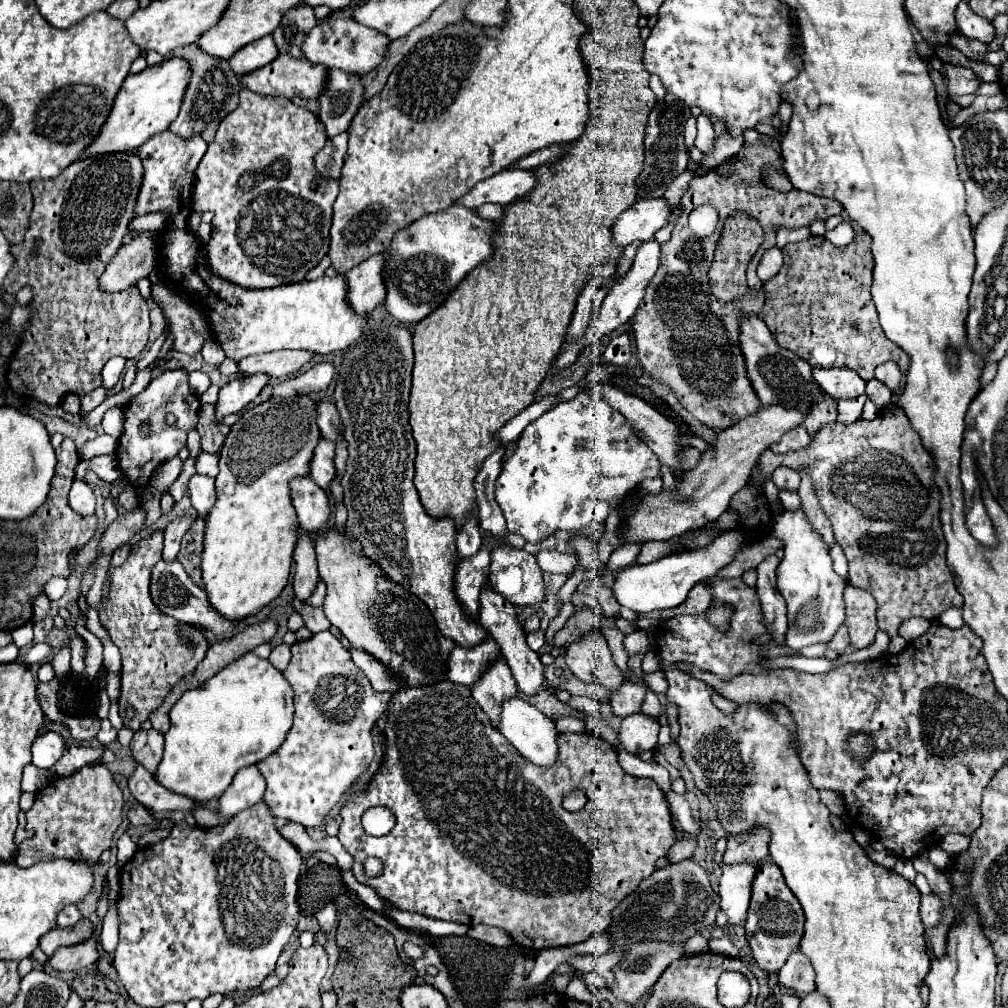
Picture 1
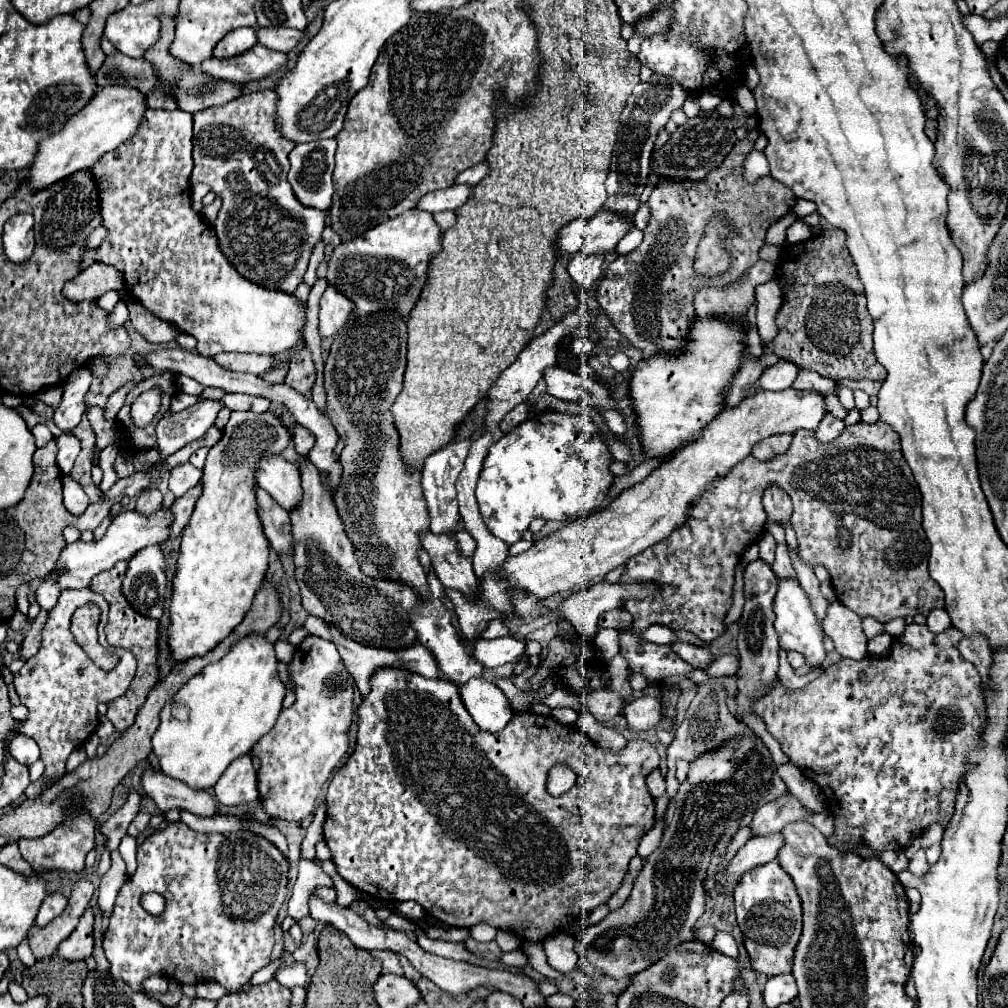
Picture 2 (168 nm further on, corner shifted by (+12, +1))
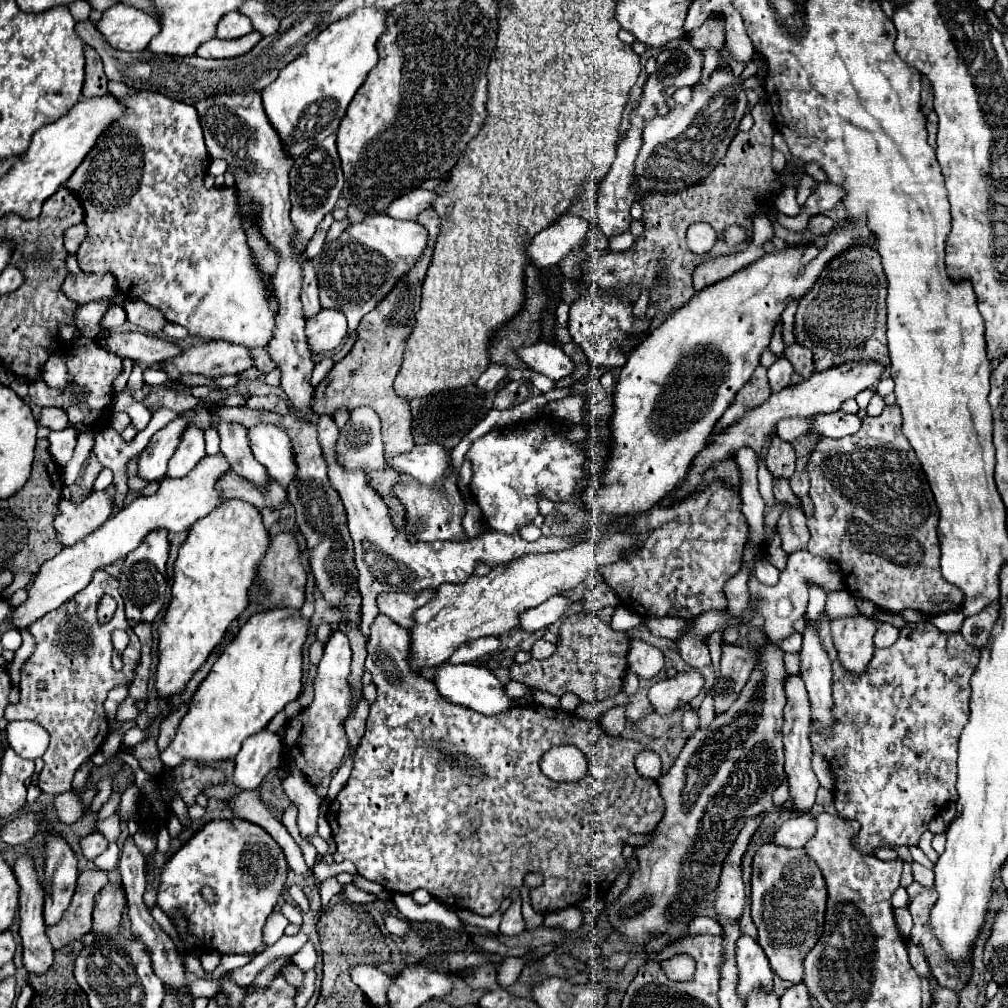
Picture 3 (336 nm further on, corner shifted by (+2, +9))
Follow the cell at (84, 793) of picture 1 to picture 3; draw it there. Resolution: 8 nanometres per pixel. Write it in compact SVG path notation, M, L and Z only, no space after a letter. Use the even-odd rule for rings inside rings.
M94 831L94 833L88 833L86 837L80 839L80 847L82 847L82 853L88 861L94 861L106 847L108 847L108 841L102 833Z

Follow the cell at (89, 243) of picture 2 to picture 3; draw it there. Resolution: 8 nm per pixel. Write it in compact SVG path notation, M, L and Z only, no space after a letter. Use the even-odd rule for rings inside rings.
M76 225L76 227L70 227L64 235L64 247L68 253L76 253L78 247L82 245L82 241L86 239L86 233L88 233L88 227L86 225Z

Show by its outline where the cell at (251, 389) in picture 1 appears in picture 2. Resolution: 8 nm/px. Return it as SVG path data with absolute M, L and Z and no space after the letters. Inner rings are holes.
M208 399L170 417L162 417L156 425L158 435L156 449L160 453L158 463L164 463L172 453L188 445L190 441L200 439L204 431L208 431L208 427L214 423L220 409L222 409L220 401Z

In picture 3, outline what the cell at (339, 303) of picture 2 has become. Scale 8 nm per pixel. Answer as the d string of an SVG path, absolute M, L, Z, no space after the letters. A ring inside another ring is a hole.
M322 309L306 323L306 339L314 353L326 353L340 347L346 337L346 317L338 309Z

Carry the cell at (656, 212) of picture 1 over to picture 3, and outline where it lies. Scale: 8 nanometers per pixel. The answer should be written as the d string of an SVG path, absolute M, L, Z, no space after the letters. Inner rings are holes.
M562 215L546 231L540 231L530 247L528 255L532 265L550 267L560 263L566 253L578 251L588 241L592 225L582 215Z

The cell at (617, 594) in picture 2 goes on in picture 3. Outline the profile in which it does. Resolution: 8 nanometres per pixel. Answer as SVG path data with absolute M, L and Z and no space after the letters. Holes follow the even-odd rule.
M554 595L554 599L548 599L546 603L532 607L530 611L522 613L520 619L520 629L524 631L538 631L542 627L548 627L552 623L556 623L572 605L574 601L566 595Z

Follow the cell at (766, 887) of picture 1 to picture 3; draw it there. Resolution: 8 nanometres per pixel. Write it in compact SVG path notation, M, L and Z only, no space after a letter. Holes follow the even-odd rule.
M774 843L762 845L752 861L752 921L758 927L758 943L772 971L790 983L804 977L802 961L814 947L824 925L826 885L816 863L802 849L786 849Z

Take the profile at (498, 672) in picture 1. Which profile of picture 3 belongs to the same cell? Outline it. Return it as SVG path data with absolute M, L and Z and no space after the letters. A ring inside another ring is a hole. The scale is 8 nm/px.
M420 591L420 593L380 593L378 595L378 609L380 613L394 619L394 623L410 629L410 615L418 611L418 607L424 607L430 599L434 599L436 591Z

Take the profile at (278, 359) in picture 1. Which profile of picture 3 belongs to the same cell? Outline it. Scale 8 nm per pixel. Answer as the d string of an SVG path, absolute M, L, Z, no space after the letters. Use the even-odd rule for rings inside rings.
M208 341L184 349L182 355L162 363L162 369L178 379L182 373L202 373L206 377L238 375L254 365L252 351L228 341Z

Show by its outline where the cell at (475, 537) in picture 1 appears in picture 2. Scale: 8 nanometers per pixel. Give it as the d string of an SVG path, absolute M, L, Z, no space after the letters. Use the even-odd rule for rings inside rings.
M470 439L464 441L456 441L456 443L448 443L446 447L434 451L432 455L428 455L424 459L422 465L422 493L424 493L424 501L428 505L428 515L430 515L430 531L432 533L450 533L450 531L458 531L458 523L460 523L460 513L456 507L456 489L454 489L454 481L462 471L464 459L468 455L468 443L472 443Z

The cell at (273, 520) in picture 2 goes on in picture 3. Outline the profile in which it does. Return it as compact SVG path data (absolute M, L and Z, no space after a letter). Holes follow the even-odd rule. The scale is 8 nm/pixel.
M220 423L218 433L222 441L220 451L230 463L230 469L242 475L244 479L250 479L250 483L254 483L256 487L262 487L262 491L266 491L266 483L270 477L266 467L262 467L250 451L248 431L238 423Z

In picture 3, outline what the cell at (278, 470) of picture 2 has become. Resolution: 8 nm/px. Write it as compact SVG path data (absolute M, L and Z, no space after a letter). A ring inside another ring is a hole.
M256 425L248 429L250 447L254 457L268 469L284 489L294 481L296 459L290 437L276 425Z

